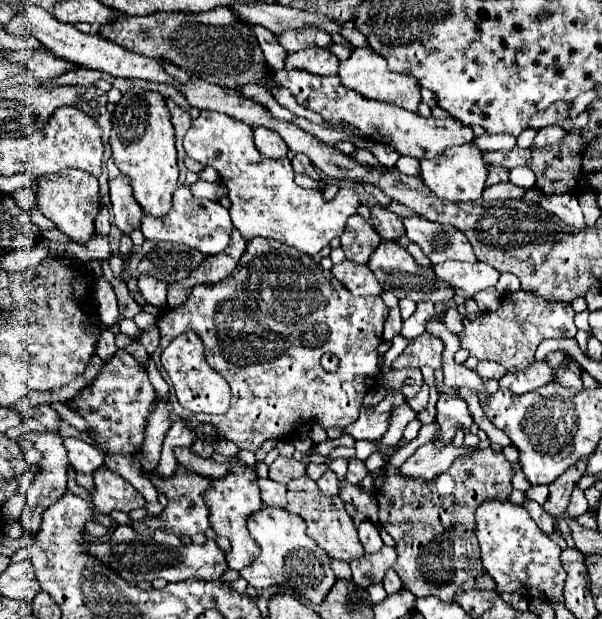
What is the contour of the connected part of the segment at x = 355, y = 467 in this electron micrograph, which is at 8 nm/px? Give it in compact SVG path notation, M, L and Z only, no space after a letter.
M351 458L351 460L349 460L347 480L349 480L351 484L359 484L367 474L369 474L369 470L365 468L365 464L363 464L361 460L357 460L357 458Z

